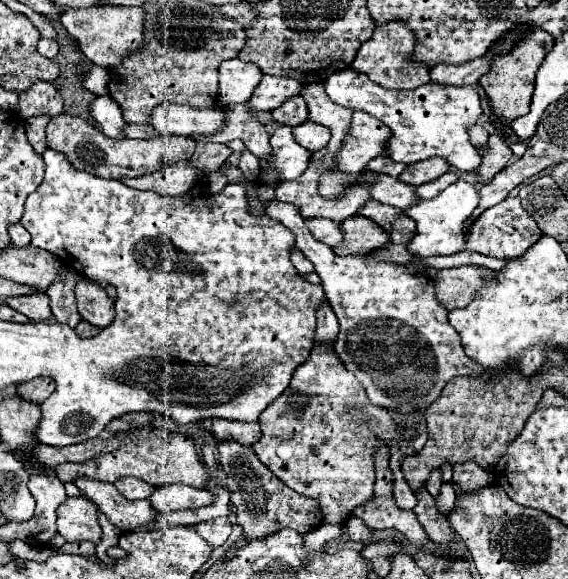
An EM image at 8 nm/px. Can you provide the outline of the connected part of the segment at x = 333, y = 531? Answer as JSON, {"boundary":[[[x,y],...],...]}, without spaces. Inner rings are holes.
{"boundary":[[[321,524],[315,530],[305,534],[305,546],[307,550],[321,550],[327,540],[337,538],[341,534],[341,526],[331,526],[331,524]]]}

